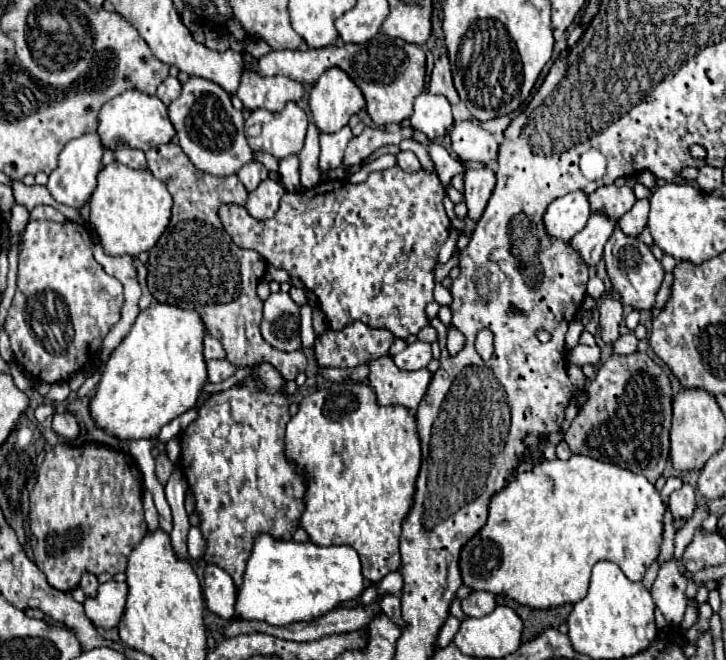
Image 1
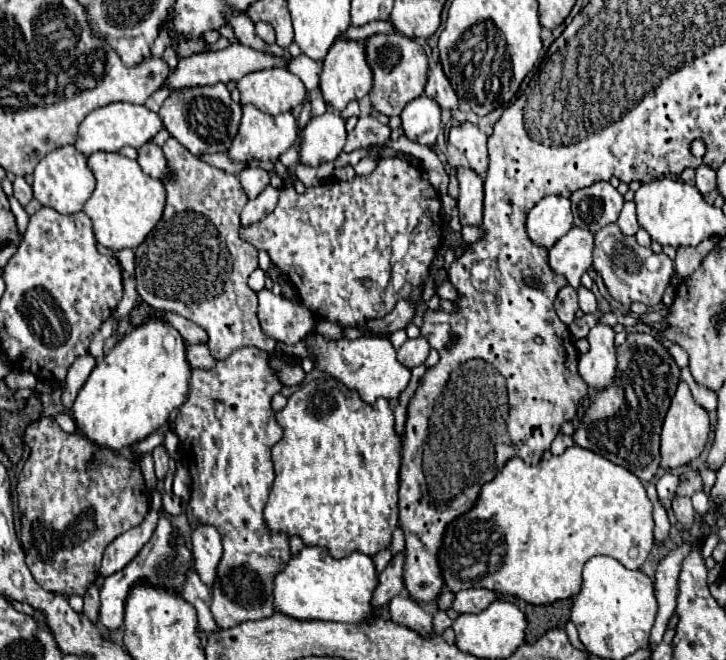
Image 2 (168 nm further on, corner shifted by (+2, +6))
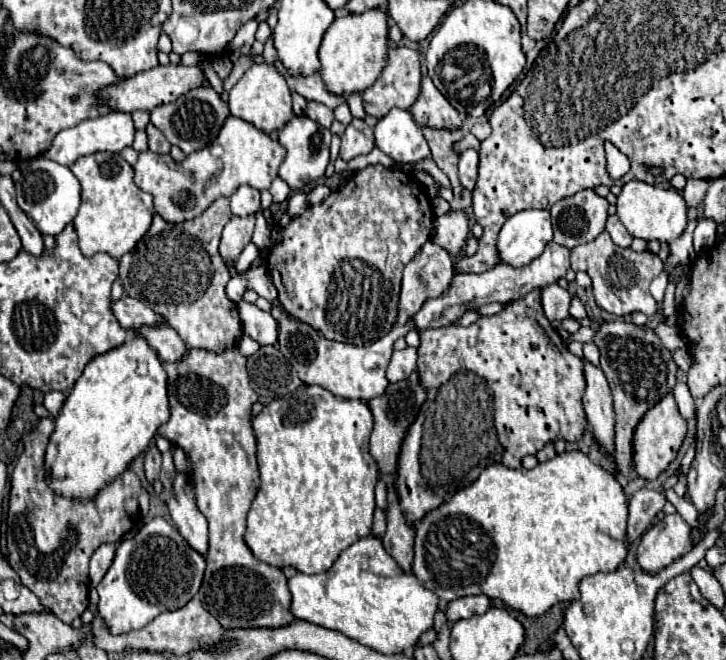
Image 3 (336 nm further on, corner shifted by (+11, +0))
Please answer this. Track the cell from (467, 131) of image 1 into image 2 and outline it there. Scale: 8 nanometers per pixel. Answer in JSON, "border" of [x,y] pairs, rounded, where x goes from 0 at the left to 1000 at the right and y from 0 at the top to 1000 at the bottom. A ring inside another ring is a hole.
{"border":[[[640,183],[635,189],[621,192],[618,217],[627,220],[632,229],[638,229],[646,253],[652,253],[663,268],[671,265],[671,250],[674,250],[671,205],[657,189]]]}

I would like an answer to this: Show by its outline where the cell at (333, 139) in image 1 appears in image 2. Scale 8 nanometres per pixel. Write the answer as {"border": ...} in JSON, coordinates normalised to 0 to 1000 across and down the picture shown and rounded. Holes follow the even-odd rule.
{"border":[[[450,168],[442,177],[431,177],[420,198],[412,202],[412,241],[428,253],[459,244],[472,229],[475,208],[475,183],[467,171]]]}

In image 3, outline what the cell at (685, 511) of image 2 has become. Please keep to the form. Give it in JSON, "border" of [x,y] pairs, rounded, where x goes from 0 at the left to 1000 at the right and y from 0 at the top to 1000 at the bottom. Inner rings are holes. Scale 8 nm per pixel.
{"border":[[[917,780],[901,792],[876,829],[876,847],[890,868],[906,868],[953,835],[953,802],[934,780]]]}

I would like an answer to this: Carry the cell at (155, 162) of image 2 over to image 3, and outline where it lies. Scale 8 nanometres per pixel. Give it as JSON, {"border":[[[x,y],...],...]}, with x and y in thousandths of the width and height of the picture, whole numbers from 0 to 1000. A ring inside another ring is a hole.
{"border":[[[314,177],[309,183],[309,192],[303,195],[300,208],[295,211],[295,217],[264,229],[256,235],[253,244],[240,244],[234,235],[220,235],[220,232],[209,232],[209,229],[196,229],[190,238],[190,247],[185,250],[185,274],[196,289],[204,289],[212,298],[212,320],[231,338],[253,338],[259,332],[267,332],[273,326],[278,326],[298,302],[303,298],[317,298],[320,292],[325,292],[325,286],[331,280],[344,280],[355,289],[372,286],[372,277],[380,271],[383,265],[383,253],[391,244],[394,232],[391,223],[383,214],[375,214],[366,202],[361,202],[358,195],[353,195],[347,186],[339,186],[336,180],[328,177]]]}

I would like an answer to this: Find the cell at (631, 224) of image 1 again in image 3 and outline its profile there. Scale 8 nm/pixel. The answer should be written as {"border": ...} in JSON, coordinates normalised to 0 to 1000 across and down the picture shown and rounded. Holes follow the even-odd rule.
{"border":[[[840,326],[840,329],[837,329],[835,350],[840,353],[840,362],[843,362],[851,374],[868,374],[871,356],[862,350],[862,344],[854,338],[854,332],[851,332],[848,326]]]}

